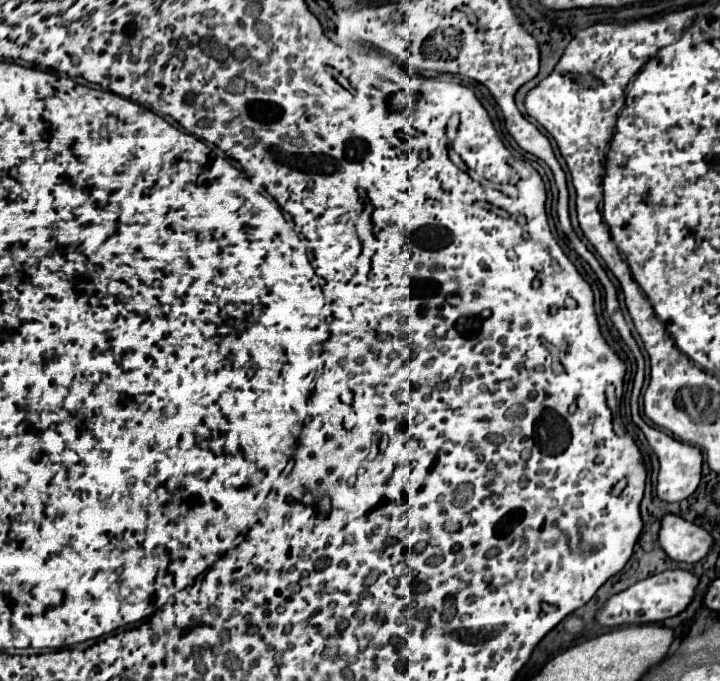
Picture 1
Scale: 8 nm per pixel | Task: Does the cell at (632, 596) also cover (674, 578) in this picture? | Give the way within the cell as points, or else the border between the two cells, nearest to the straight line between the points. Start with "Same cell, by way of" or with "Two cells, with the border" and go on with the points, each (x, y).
Same cell, by way of (651, 582)

